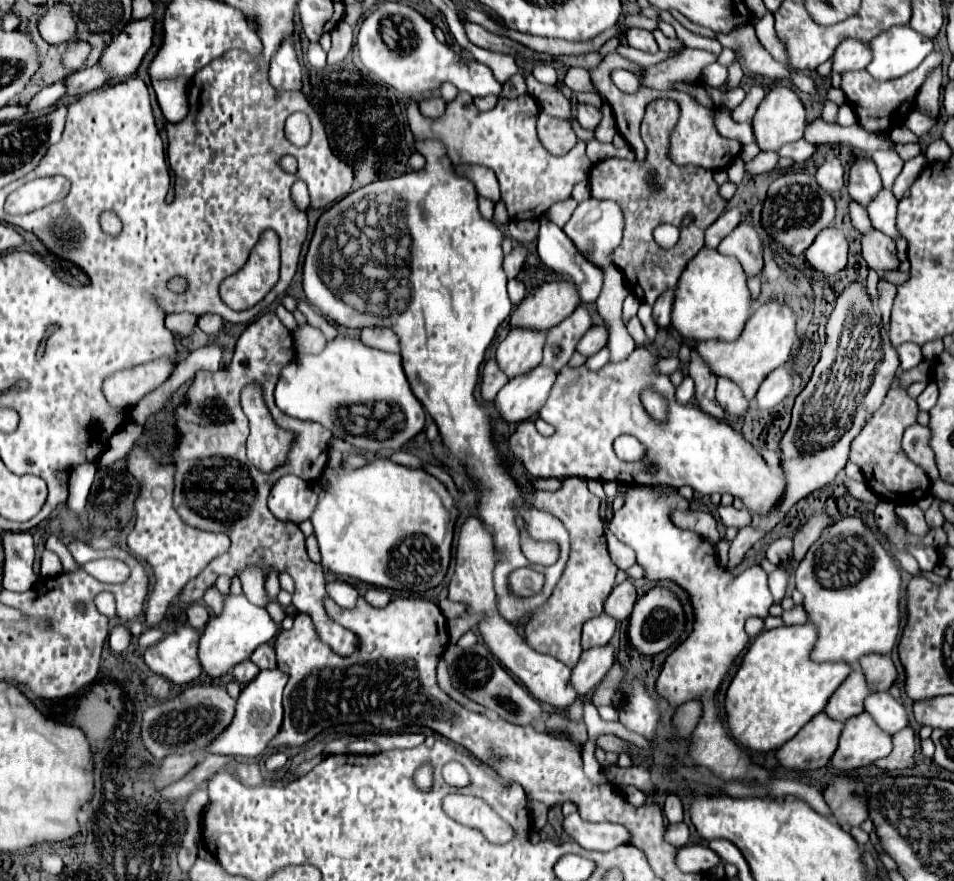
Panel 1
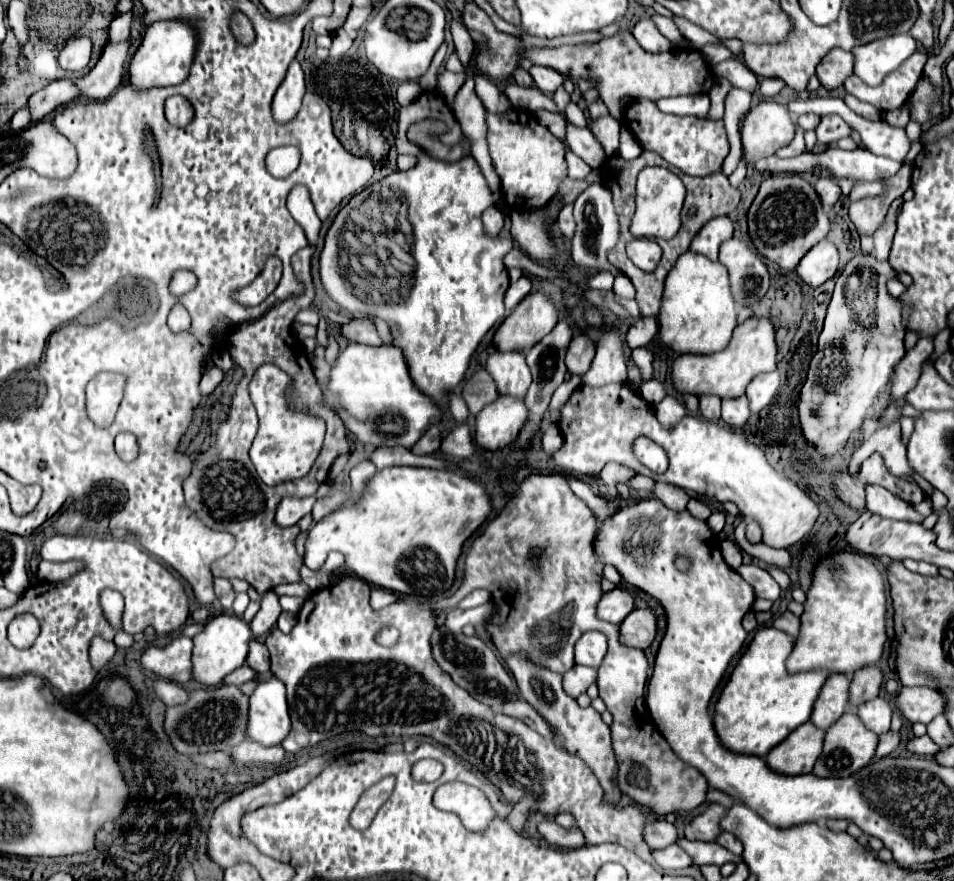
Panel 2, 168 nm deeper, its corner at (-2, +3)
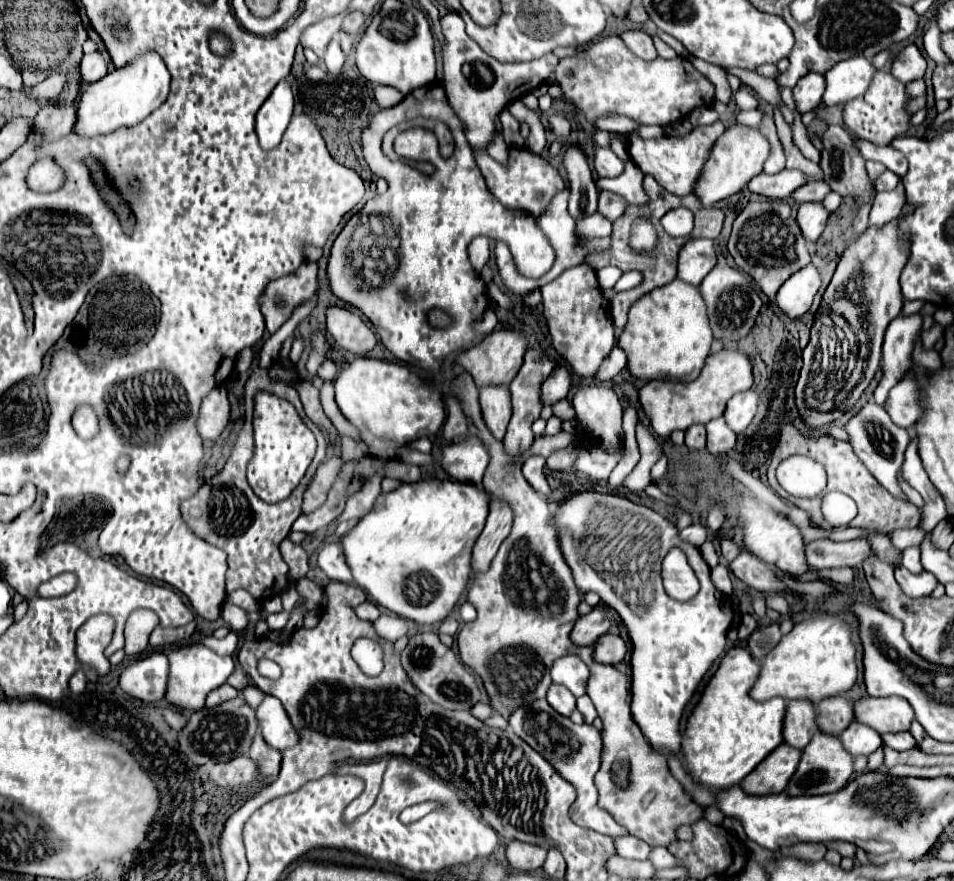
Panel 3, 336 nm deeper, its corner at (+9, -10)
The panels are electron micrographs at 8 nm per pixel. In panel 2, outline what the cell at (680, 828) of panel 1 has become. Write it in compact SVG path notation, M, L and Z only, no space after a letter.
M658 819L648 823L648 829L644 831L644 839L648 839L648 845L652 849L664 849L666 845L678 841L678 829L674 823L666 819Z

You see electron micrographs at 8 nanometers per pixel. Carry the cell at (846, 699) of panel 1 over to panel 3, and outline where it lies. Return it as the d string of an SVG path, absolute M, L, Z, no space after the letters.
M787 702L783 718L783 742L803 750L817 732L815 706L811 702Z

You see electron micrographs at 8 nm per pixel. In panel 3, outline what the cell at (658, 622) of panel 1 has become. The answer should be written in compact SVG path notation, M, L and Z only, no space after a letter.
M603 634L593 644L593 660L601 664L619 664L627 654L627 646L617 634Z

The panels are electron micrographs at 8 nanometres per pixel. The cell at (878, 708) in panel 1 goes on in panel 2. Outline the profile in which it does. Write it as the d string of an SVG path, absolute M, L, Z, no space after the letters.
M876 697L876 699L872 699L872 701L866 701L866 703L858 705L856 713L858 713L858 717L864 721L864 725L866 725L870 731L874 731L874 733L878 733L878 735L890 731L892 709L890 709L890 705L888 705L886 699Z

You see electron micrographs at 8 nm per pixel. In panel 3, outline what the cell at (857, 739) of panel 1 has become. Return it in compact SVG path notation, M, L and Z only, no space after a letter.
M817 732L811 742L803 748L799 766L795 774L791 776L785 792L789 796L817 796L817 794L829 794L841 790L853 776L853 756L841 746L841 740L837 736L821 734Z

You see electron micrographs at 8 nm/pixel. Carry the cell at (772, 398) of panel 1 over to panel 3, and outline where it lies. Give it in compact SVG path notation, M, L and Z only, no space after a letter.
M745 390L745 392L739 392L735 394L729 402L727 402L727 408L723 412L723 418L727 422L727 426L735 432L735 434L741 434L749 422L753 420L755 412L757 412L757 392L753 390Z

